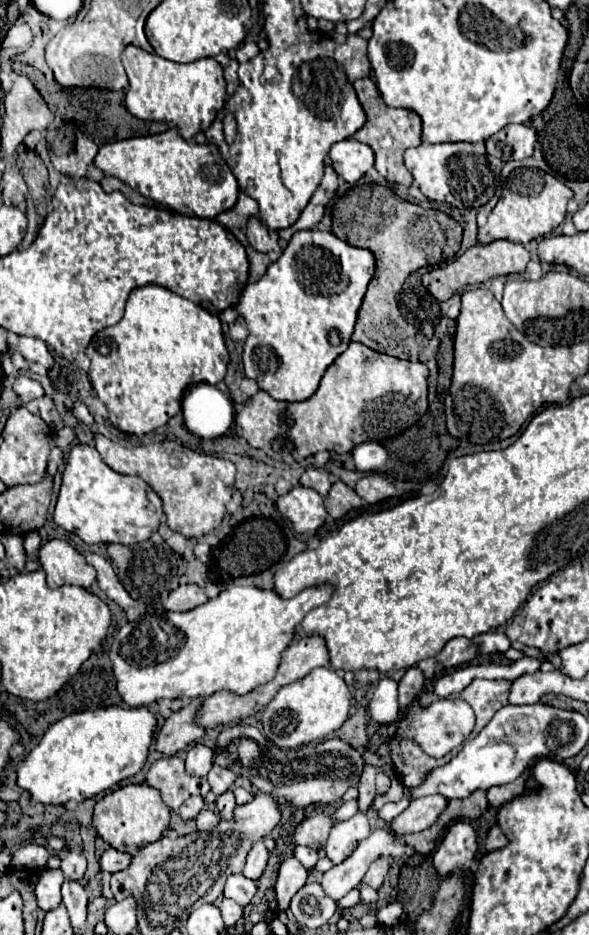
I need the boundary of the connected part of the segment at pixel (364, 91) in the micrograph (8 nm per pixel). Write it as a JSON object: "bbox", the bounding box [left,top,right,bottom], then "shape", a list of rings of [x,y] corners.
{"bbox":[353,77,421,187],"shape":[[[369,77],[357,79],[353,83],[359,103],[363,105],[365,113],[367,113],[367,123],[353,135],[353,139],[367,143],[373,151],[375,151],[375,169],[389,181],[389,183],[401,183],[405,187],[411,185],[413,177],[407,171],[407,167],[403,165],[403,153],[409,147],[417,147],[421,143],[421,117],[415,111],[409,109],[393,109],[387,107],[385,101],[381,99],[379,89],[375,87],[375,83]]]}

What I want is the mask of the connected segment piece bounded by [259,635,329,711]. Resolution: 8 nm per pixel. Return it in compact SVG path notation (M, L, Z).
M303 635L301 639L293 641L283 651L281 663L273 681L259 687L259 711L267 707L267 703L281 687L303 679L315 667L327 667L327 665L329 665L329 653L321 637Z

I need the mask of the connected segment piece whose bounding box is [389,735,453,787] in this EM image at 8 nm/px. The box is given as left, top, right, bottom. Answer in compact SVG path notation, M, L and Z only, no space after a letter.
M395 735L389 741L389 759L391 759L395 771L399 773L403 785L407 785L407 787L421 785L423 777L433 767L447 763L451 757L453 757L453 753L443 757L441 761L437 761L437 759L425 755L423 749L415 741L401 738L399 735Z

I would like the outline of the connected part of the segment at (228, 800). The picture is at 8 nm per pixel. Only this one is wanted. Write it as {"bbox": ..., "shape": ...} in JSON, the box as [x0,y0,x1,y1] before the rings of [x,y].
{"bbox":[217,791,235,821],"shape":[[[231,791],[223,793],[217,797],[217,809],[219,809],[219,815],[221,819],[225,821],[231,821],[233,819],[233,809],[235,809],[235,797]]]}

